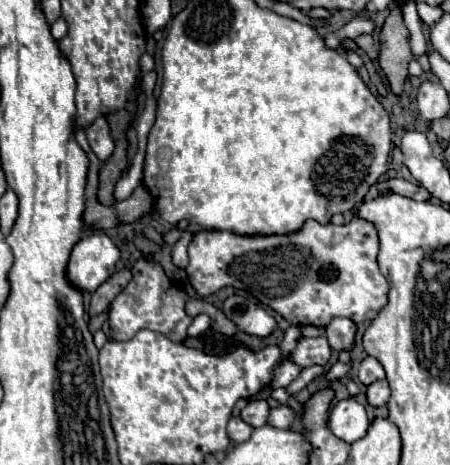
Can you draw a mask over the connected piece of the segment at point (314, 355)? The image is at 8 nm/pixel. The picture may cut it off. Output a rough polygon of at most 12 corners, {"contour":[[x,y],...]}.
{"contour":[[301,338],[289,360],[299,368],[327,364],[327,338]]}

